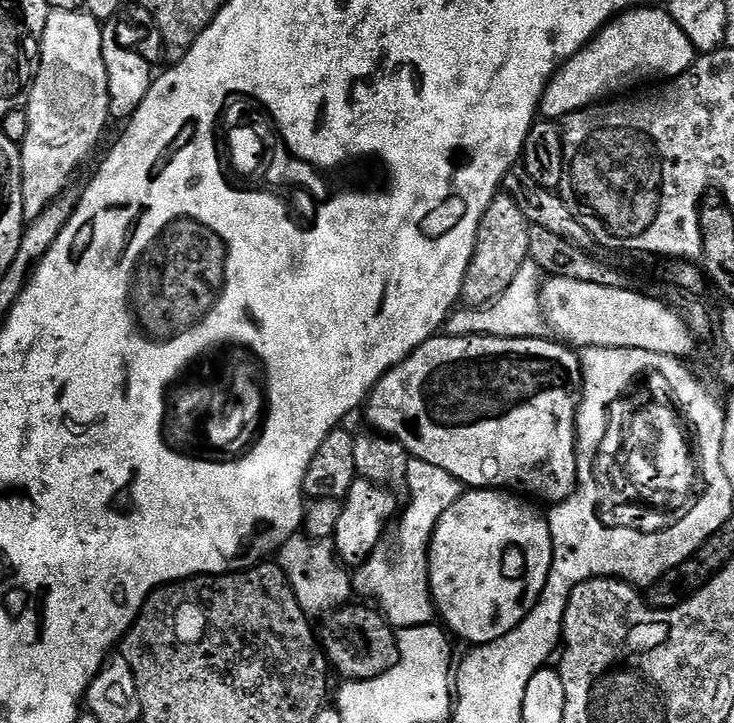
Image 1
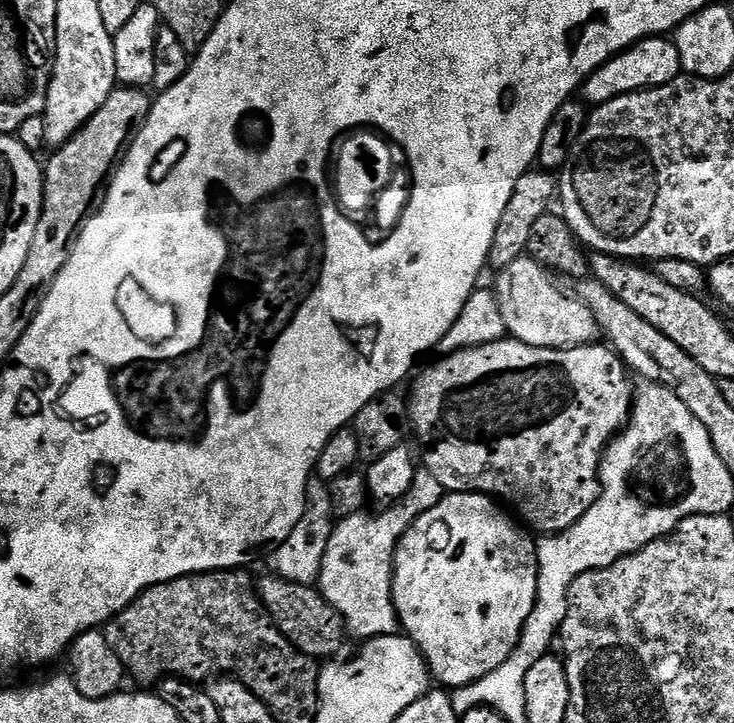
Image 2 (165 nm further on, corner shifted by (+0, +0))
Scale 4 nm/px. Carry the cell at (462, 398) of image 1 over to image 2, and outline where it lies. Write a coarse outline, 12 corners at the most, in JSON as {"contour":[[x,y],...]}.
{"contour":[[505,338],[411,381],[445,493],[564,532],[632,414],[611,347]]}

